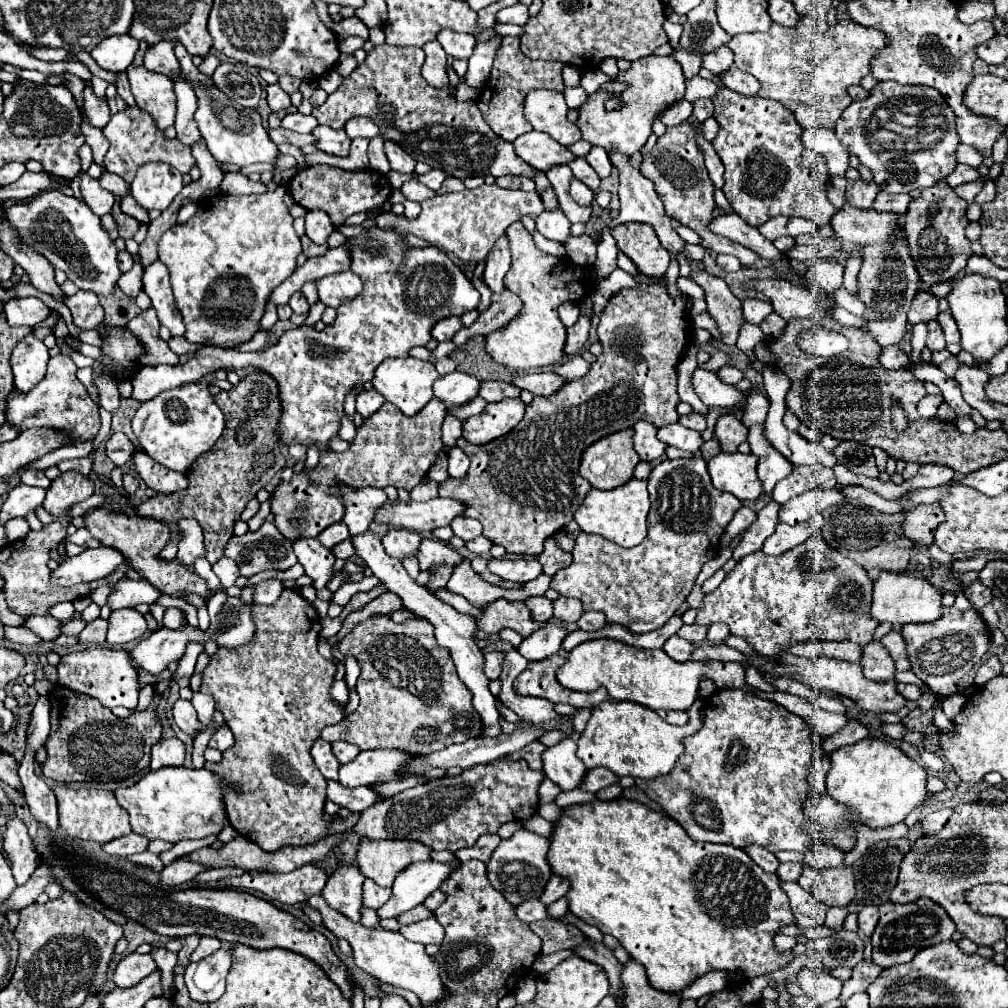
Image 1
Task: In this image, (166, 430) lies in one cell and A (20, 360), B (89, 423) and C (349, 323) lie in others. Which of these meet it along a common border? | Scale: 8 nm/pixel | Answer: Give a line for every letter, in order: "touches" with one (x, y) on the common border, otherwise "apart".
A: apart
B: apart
C: touches (172, 388)

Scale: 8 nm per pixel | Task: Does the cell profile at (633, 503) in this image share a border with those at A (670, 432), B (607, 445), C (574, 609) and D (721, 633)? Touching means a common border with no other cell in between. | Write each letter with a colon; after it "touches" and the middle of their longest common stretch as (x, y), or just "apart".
A: apart
B: touches (612, 488)
C: apart
D: apart

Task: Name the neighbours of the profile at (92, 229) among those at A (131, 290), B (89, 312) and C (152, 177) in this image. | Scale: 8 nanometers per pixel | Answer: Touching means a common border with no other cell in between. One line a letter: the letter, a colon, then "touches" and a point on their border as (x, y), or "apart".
A: touches (118, 280)
B: touches (89, 290)
C: apart

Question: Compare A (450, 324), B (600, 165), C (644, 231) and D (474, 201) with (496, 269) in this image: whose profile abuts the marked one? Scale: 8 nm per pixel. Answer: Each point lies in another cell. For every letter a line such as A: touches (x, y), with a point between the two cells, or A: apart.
A: apart
B: apart
C: apart
D: touches (493, 245)

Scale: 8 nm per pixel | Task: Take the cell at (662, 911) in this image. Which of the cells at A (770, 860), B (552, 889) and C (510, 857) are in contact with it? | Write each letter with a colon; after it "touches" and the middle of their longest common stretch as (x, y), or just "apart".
A: touches (757, 863)
B: touches (564, 879)
C: touches (546, 857)

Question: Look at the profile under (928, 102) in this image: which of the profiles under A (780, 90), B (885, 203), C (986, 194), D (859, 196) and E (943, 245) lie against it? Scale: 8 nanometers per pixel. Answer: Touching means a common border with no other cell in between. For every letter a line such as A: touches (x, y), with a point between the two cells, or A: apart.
A: touches (841, 113)
B: touches (893, 193)
C: apart
D: touches (876, 185)
E: touches (932, 184)

